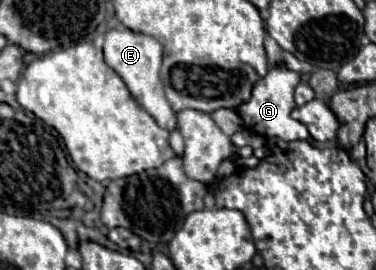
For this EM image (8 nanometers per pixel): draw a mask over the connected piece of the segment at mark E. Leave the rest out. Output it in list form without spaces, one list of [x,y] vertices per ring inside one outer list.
[[[111,29],[105,35],[103,51],[105,51],[105,63],[123,79],[123,83],[127,85],[131,95],[137,99],[137,103],[157,121],[157,125],[161,129],[165,129],[169,133],[175,131],[177,129],[177,115],[165,97],[161,77],[159,77],[161,55],[163,55],[161,43],[149,35],[133,33],[129,29]]]

